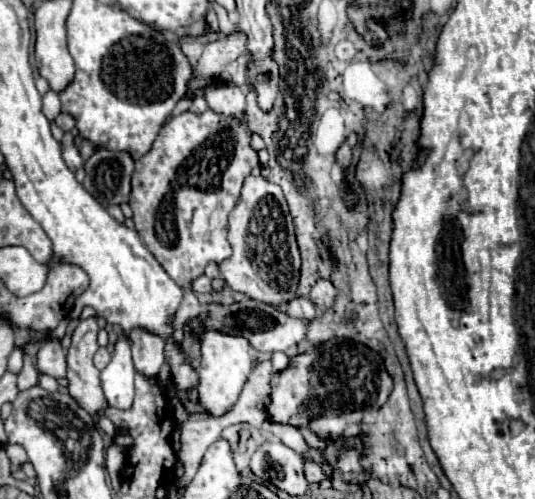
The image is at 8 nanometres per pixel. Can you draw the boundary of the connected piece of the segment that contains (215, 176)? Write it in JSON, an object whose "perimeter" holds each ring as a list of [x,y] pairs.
{"perimeter":[[[213,110],[203,114],[183,112],[159,130],[151,150],[135,162],[131,180],[133,190],[129,200],[135,228],[149,252],[181,288],[199,278],[211,260],[219,264],[231,256],[231,246],[227,242],[227,218],[241,198],[243,180],[259,164],[257,152],[249,146],[249,140],[251,132],[247,126],[233,118],[219,116]]]}

